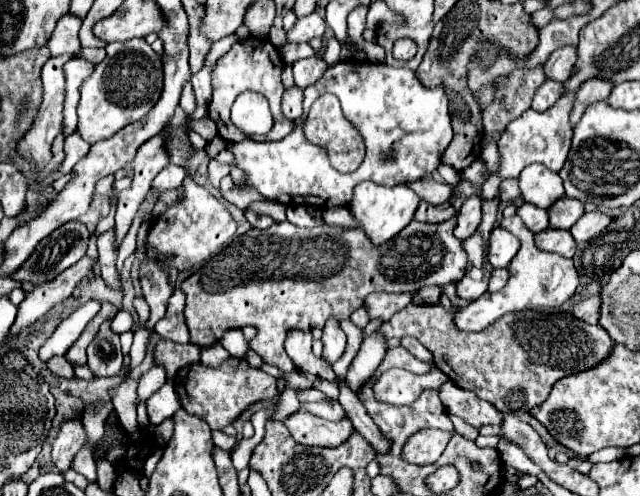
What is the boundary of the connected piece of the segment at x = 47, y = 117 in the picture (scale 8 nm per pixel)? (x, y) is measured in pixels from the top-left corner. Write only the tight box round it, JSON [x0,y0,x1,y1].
[18,54,74,168]

